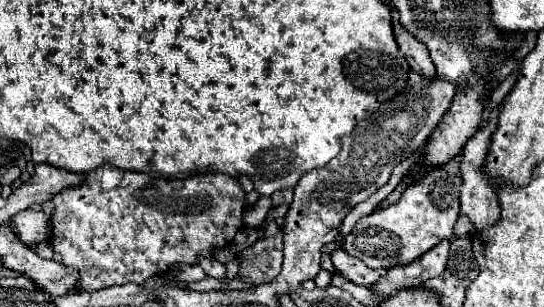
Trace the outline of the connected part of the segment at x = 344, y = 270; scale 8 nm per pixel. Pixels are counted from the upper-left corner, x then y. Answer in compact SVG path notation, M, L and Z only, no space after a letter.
M338 249L332 253L332 263L340 271L342 277L346 277L354 283L360 283L362 287L374 287L374 283L380 281L382 275L386 275L386 271L374 271L374 269L364 267L364 263L360 263L360 259L354 259L344 249Z

